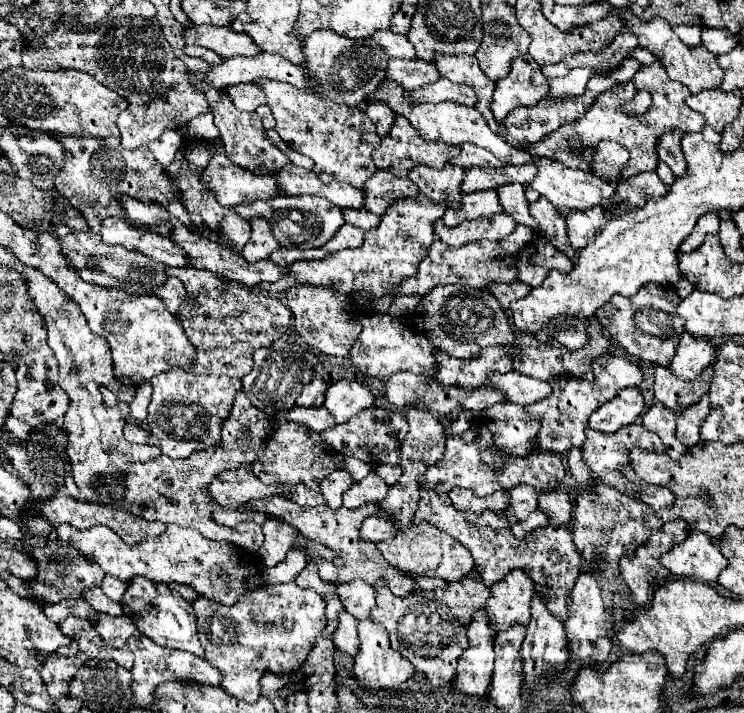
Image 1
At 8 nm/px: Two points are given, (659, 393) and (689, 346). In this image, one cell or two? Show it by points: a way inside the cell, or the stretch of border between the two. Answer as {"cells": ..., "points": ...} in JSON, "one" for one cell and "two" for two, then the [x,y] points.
{"cells":"two","points":[[669,369],[670,372],[672,372],[672,374],[675,374],[678,378],[682,378],[682,380],[695,380],[708,366],[713,365]]}

